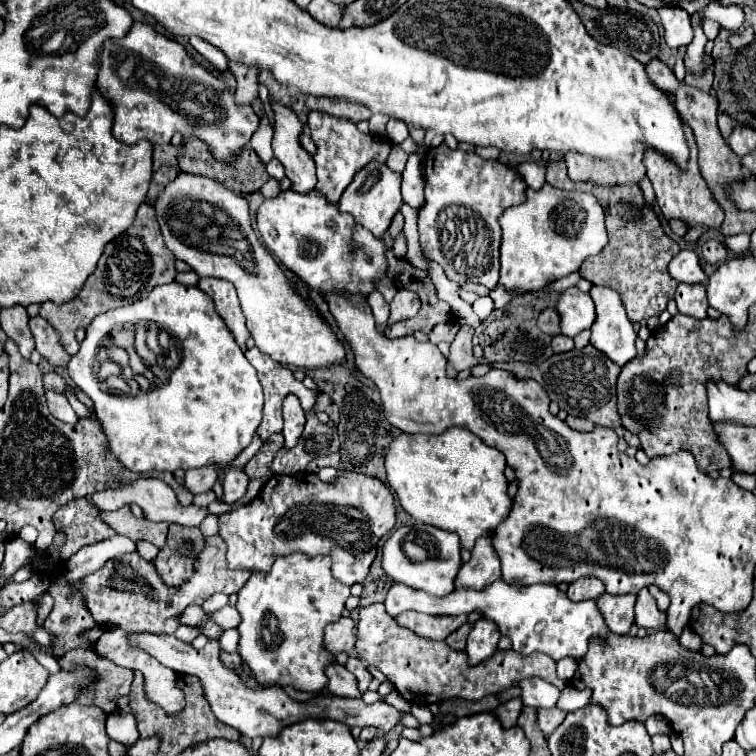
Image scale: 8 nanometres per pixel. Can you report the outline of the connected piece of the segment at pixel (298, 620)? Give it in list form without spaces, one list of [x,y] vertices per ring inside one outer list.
[[[300,551],[276,557],[270,571],[254,571],[250,581],[238,591],[236,609],[242,617],[238,625],[238,653],[260,685],[290,685],[298,691],[320,691],[326,687],[326,665],[334,661],[320,645],[324,627],[342,617],[350,587],[334,579],[328,557],[308,557]]]

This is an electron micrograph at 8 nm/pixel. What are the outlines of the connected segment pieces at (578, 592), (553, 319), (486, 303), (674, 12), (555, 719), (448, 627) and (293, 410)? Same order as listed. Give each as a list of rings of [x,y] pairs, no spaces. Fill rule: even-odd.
[[[590,577],[590,579],[578,579],[568,585],[568,599],[570,601],[586,601],[586,599],[598,599],[604,593],[602,581]]]
[[[544,309],[538,317],[538,329],[542,329],[548,335],[558,335],[560,333],[560,317],[556,309]]]
[[[478,297],[474,303],[474,313],[480,317],[480,319],[486,319],[490,313],[492,313],[492,299],[490,297]]]
[[[660,9],[664,27],[664,41],[670,49],[678,49],[692,41],[692,25],[684,9]]]
[[[554,707],[554,709],[538,709],[538,727],[542,729],[542,733],[552,733],[552,729],[556,729],[556,725],[560,725],[560,721],[564,721],[564,711]]]
[[[402,613],[396,617],[396,623],[414,631],[418,637],[444,641],[450,633],[454,633],[466,623],[466,615],[434,617],[434,615],[424,615],[424,613]]]
[[[288,395],[282,403],[282,417],[284,417],[284,429],[282,429],[282,435],[284,435],[284,447],[286,449],[292,449],[296,445],[296,441],[300,439],[302,435],[302,429],[304,429],[304,409],[300,407],[300,401],[298,397],[294,395]]]

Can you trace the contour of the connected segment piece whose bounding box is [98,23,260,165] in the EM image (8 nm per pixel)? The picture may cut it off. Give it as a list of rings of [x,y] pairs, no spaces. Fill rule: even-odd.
[[[134,23],[132,25],[132,29],[130,29],[130,33],[124,37],[124,39],[120,39],[120,41],[106,41],[106,45],[104,45],[104,51],[100,53],[100,71],[98,71],[98,89],[100,89],[100,93],[110,101],[110,105],[114,107],[112,111],[114,111],[114,125],[112,125],[112,135],[120,141],[120,143],[126,143],[126,145],[132,145],[132,143],[136,143],[136,141],[140,141],[140,139],[146,139],[146,141],[150,141],[150,143],[154,143],[154,145],[166,145],[166,143],[170,143],[170,139],[174,137],[174,133],[180,133],[182,137],[196,137],[196,139],[200,139],[202,143],[206,143],[206,147],[208,147],[208,151],[212,153],[212,157],[216,159],[216,161],[220,161],[220,163],[224,163],[224,165],[230,165],[230,163],[234,163],[236,161],[236,157],[238,157],[238,153],[248,145],[248,141],[252,139],[252,135],[256,133],[256,129],[258,129],[258,123],[260,123],[260,119],[258,119],[258,115],[254,113],[254,109],[250,107],[250,105],[238,105],[236,103],[236,99],[234,99],[234,89],[228,85],[228,83],[224,83],[222,79],[218,79],[218,77],[214,77],[214,75],[210,75],[204,67],[200,67],[196,61],[194,61],[194,57],[184,49],[184,45],[180,45],[178,41],[174,41],[174,39],[168,39],[166,35],[162,35],[162,33],[158,33],[158,31],[154,31],[154,27],[150,27],[150,25],[146,25],[146,23]]]

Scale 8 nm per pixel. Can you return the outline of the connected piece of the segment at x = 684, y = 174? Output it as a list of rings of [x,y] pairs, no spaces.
[[[684,125],[684,135],[686,135],[688,149],[690,149],[688,167],[680,169],[664,153],[660,153],[656,149],[646,149],[646,153],[644,153],[646,175],[652,181],[652,187],[654,187],[654,193],[656,193],[656,201],[660,205],[660,211],[662,211],[664,219],[682,219],[682,221],[690,223],[692,227],[706,225],[708,229],[718,229],[722,225],[722,221],[724,221],[724,211],[720,209],[720,205],[716,205],[716,199],[712,197],[706,181],[700,175],[698,161],[696,161],[698,149],[696,149],[696,141],[692,137],[692,129],[688,125]]]

